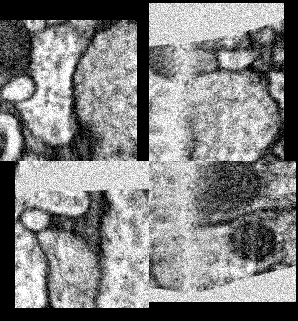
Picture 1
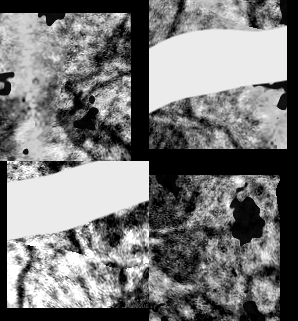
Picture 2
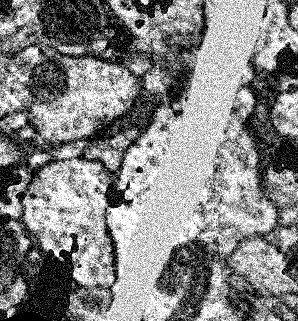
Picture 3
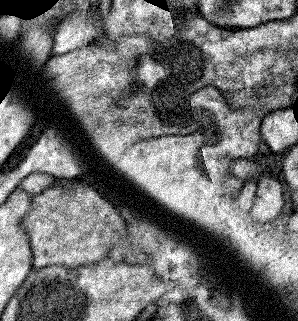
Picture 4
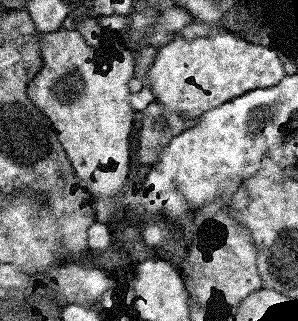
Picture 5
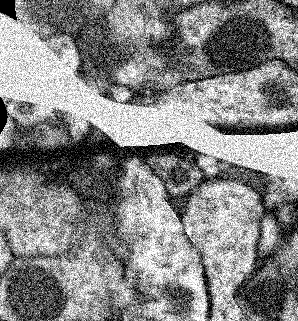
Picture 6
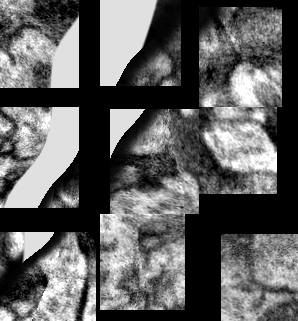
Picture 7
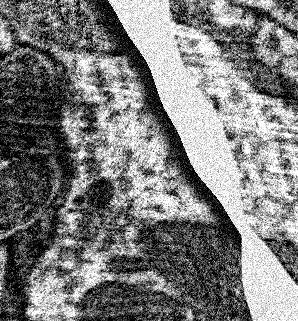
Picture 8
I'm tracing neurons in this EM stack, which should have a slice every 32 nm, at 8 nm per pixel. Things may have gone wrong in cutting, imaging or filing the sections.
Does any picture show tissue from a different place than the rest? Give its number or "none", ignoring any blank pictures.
8

